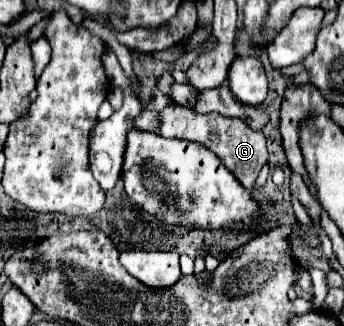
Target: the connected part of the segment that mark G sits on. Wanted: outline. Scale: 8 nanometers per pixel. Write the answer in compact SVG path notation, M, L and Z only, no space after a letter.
M167 105L161 111L161 127L157 133L163 137L177 137L203 143L223 161L223 165L241 181L243 187L247 187L249 191L261 191L255 189L255 185L257 185L257 175L263 163L267 161L265 135L261 131L253 131L243 119L225 117L221 113L197 113L189 105Z

